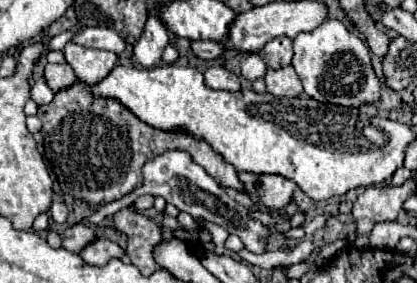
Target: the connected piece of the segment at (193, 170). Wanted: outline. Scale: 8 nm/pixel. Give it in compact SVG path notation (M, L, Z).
M165 150L163 154L157 154L157 156L149 158L143 164L141 172L143 172L143 184L139 188L135 188L131 194L123 196L121 200L105 204L97 212L97 216L91 220L93 224L97 224L99 218L113 216L121 208L131 206L137 196L151 194L151 196L165 198L169 204L177 206L181 212L191 214L195 220L207 220L207 222L213 222L213 224L219 224L219 226L227 228L229 234L237 234L245 242L247 250L251 250L255 254L265 252L267 238L257 238L257 234L265 234L265 226L257 226L257 222L249 222L249 210L245 206L237 204L233 198L229 198L221 190L221 186L215 182L215 178L211 178L203 166L199 166L197 162L193 162L193 158L191 158L189 152L185 152L185 150Z

